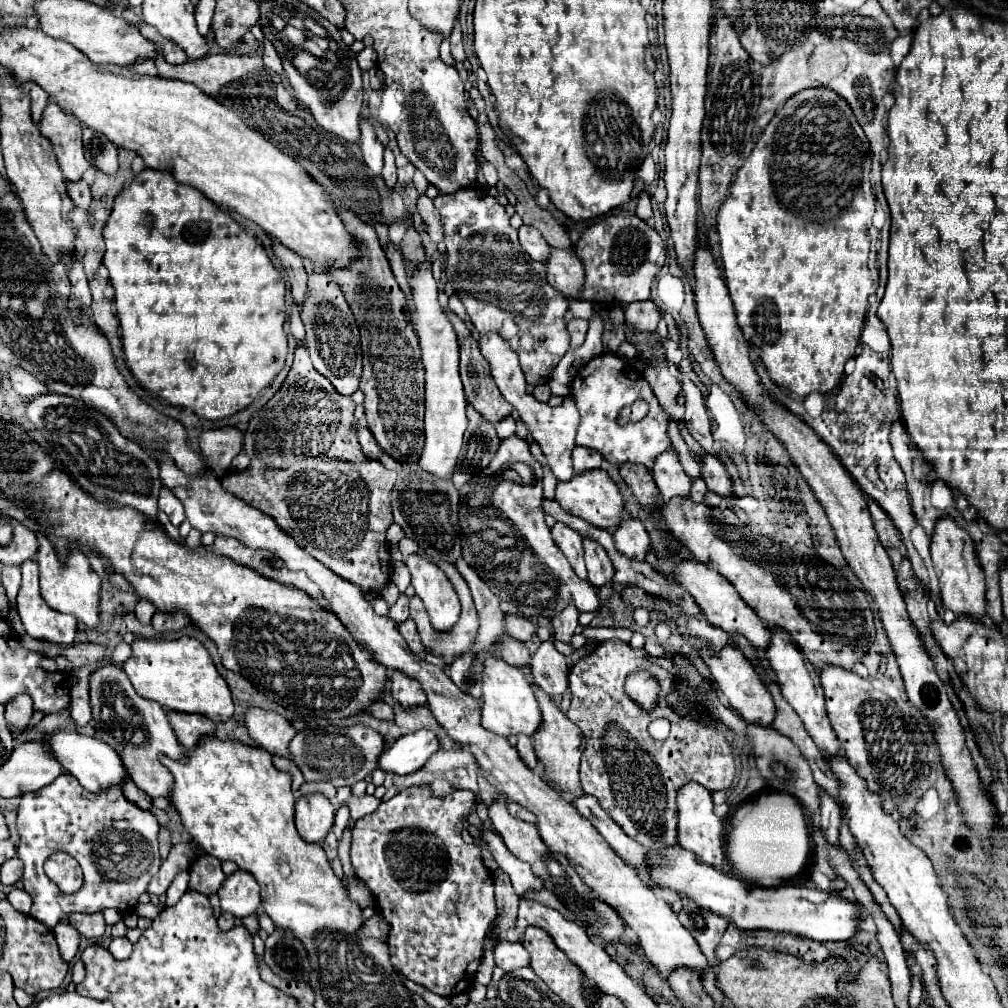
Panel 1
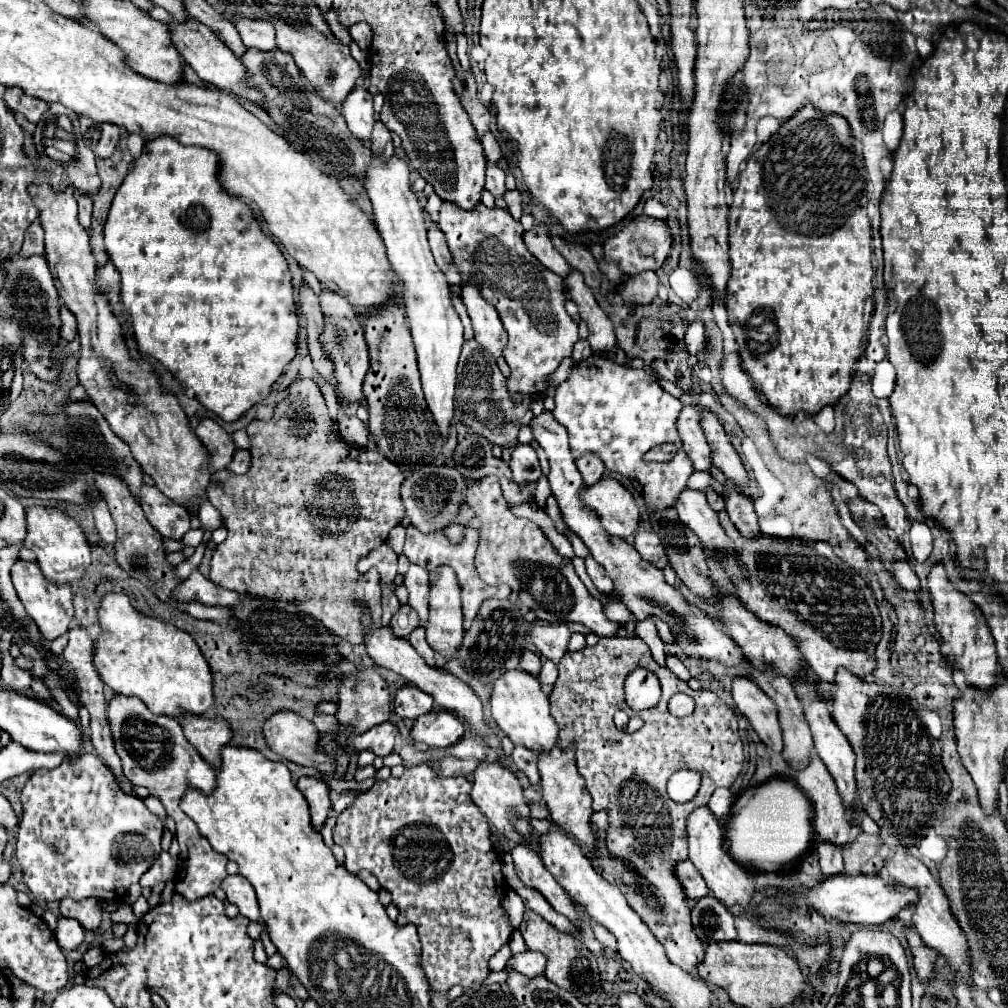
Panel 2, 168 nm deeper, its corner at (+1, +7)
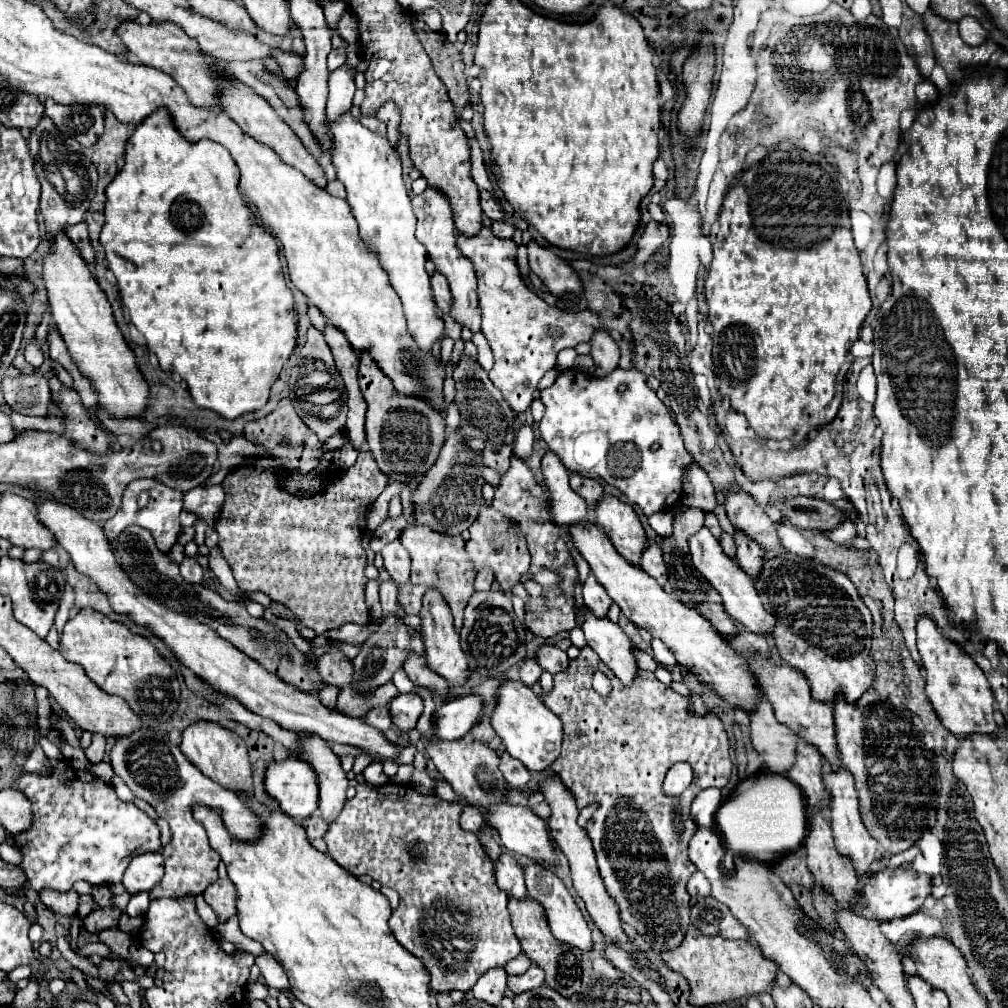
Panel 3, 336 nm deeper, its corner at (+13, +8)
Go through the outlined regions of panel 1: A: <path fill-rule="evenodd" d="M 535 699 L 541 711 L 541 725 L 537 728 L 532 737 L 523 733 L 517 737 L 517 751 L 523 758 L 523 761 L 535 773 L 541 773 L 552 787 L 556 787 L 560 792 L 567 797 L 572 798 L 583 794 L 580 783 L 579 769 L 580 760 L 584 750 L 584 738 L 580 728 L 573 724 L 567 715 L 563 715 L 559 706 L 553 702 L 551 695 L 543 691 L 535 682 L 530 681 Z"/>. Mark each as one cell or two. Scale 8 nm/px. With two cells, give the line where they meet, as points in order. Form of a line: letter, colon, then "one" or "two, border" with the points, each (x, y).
A: two, border (532, 737), (531, 742), (541, 764), (542, 772)

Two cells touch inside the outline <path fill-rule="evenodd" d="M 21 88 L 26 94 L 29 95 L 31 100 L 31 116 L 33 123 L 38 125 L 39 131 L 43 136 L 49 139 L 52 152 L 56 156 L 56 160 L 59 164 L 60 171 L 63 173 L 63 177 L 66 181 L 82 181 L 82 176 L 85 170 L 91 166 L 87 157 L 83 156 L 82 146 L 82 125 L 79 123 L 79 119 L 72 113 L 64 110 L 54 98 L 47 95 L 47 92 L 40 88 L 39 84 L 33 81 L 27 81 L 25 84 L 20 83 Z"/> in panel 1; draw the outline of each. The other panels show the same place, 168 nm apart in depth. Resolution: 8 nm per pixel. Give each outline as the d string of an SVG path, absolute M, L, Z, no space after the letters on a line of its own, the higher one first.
M27 81L25 84L20 83L20 85L31 100L31 116L33 123L39 125L50 96L47 95L47 92L43 91L43 88L40 88L39 84L33 81Z
M49 97L38 128L49 139L66 181L82 181L85 170L91 166L83 156L82 127L78 118Z

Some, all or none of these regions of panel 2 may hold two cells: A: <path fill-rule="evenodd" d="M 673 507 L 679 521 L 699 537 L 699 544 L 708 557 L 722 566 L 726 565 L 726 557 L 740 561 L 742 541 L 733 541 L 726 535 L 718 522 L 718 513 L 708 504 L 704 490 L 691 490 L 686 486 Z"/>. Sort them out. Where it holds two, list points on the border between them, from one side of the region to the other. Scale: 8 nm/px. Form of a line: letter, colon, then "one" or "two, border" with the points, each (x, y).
A: one

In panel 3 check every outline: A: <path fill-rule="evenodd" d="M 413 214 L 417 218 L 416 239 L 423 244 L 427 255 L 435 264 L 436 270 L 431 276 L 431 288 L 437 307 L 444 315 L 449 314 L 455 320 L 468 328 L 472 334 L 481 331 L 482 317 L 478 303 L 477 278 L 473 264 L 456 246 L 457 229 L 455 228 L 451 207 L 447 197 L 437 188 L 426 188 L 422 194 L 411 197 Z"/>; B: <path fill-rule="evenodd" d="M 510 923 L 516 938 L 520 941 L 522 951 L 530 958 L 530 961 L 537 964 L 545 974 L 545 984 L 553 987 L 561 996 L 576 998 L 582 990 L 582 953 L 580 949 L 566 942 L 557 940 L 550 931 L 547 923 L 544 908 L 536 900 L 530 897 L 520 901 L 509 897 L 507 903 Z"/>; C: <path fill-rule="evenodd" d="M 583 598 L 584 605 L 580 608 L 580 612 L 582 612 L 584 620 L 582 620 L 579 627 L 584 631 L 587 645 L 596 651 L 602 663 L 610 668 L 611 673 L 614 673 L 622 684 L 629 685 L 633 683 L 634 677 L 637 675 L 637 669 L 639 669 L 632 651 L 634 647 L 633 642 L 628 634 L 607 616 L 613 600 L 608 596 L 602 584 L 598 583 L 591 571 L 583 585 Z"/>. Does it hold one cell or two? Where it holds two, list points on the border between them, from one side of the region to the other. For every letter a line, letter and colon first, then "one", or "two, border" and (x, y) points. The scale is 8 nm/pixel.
A: two, border (436, 269), (446, 278), (448, 284), (451, 296), (449, 313)
B: one
C: two, border (584, 605), (596, 615), (606, 616)

